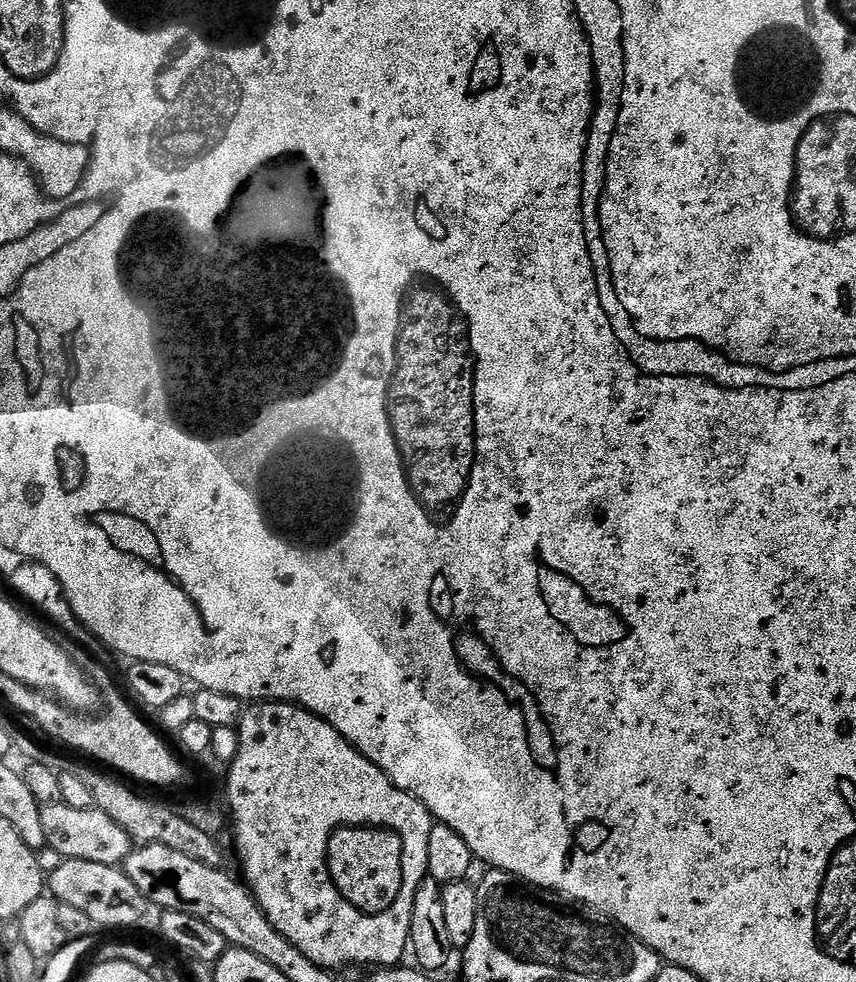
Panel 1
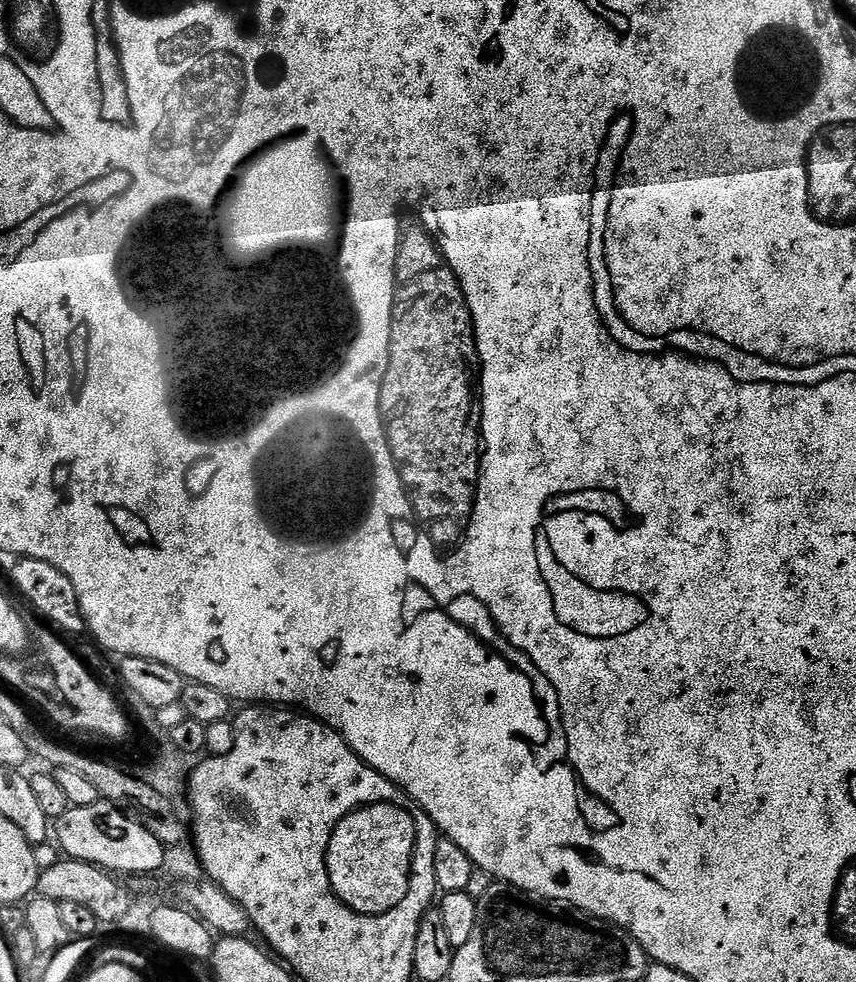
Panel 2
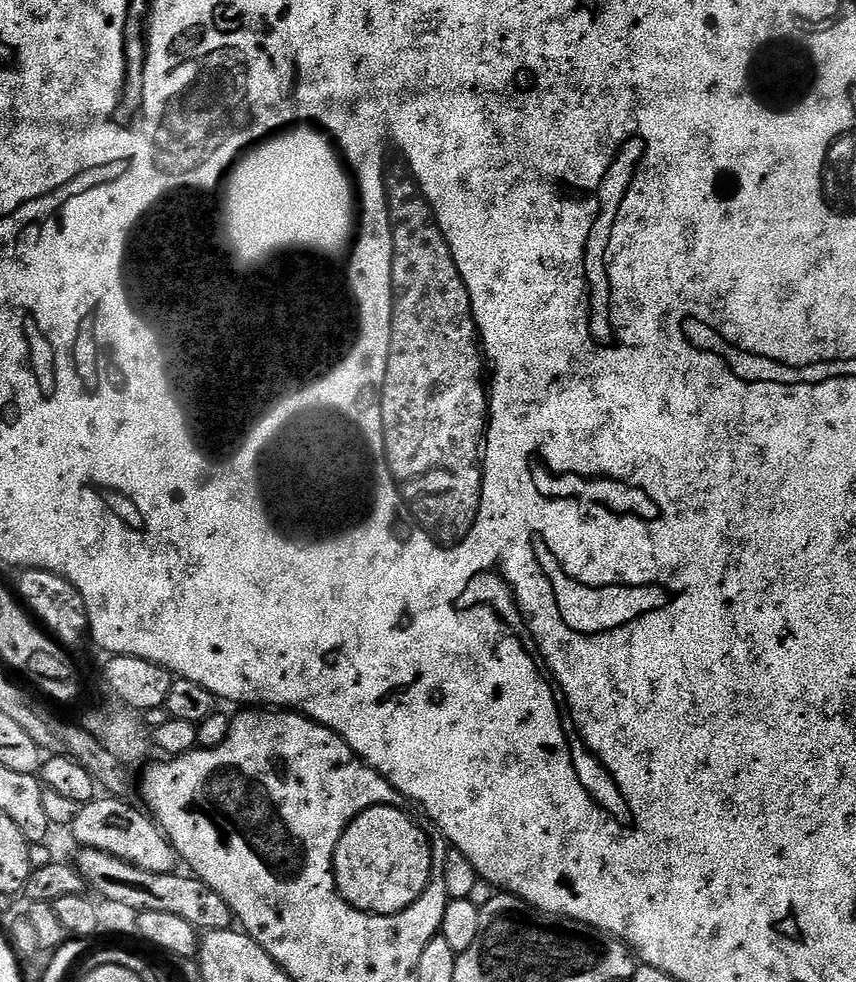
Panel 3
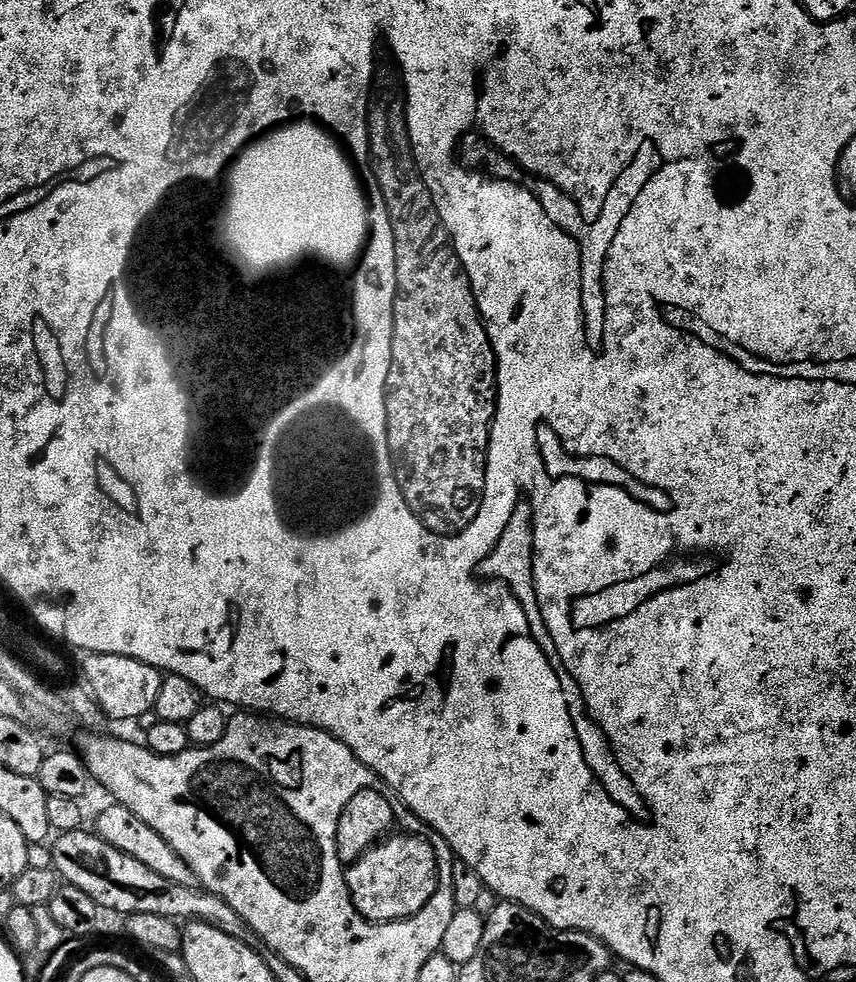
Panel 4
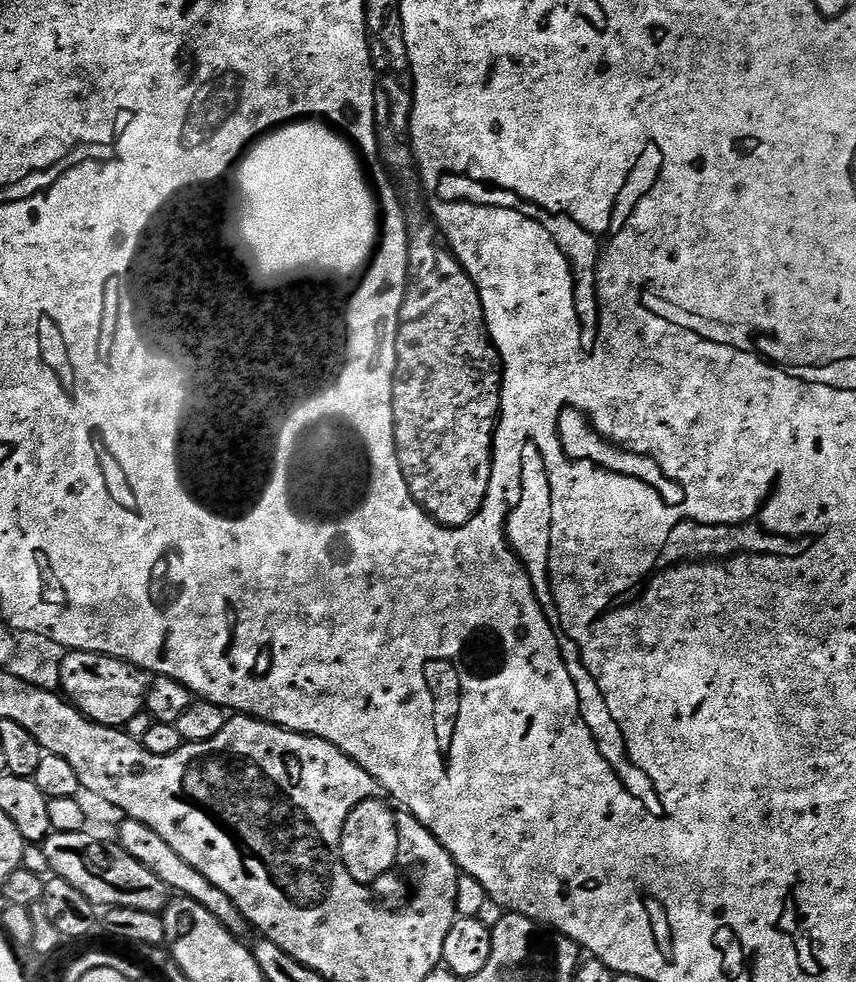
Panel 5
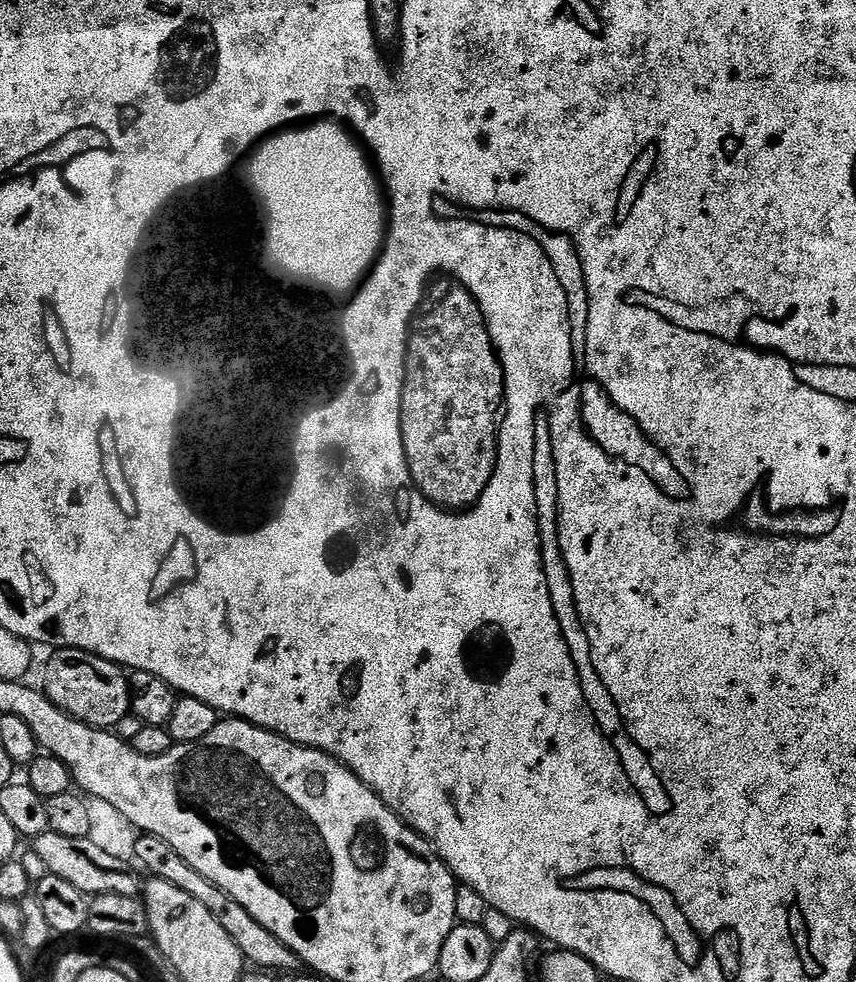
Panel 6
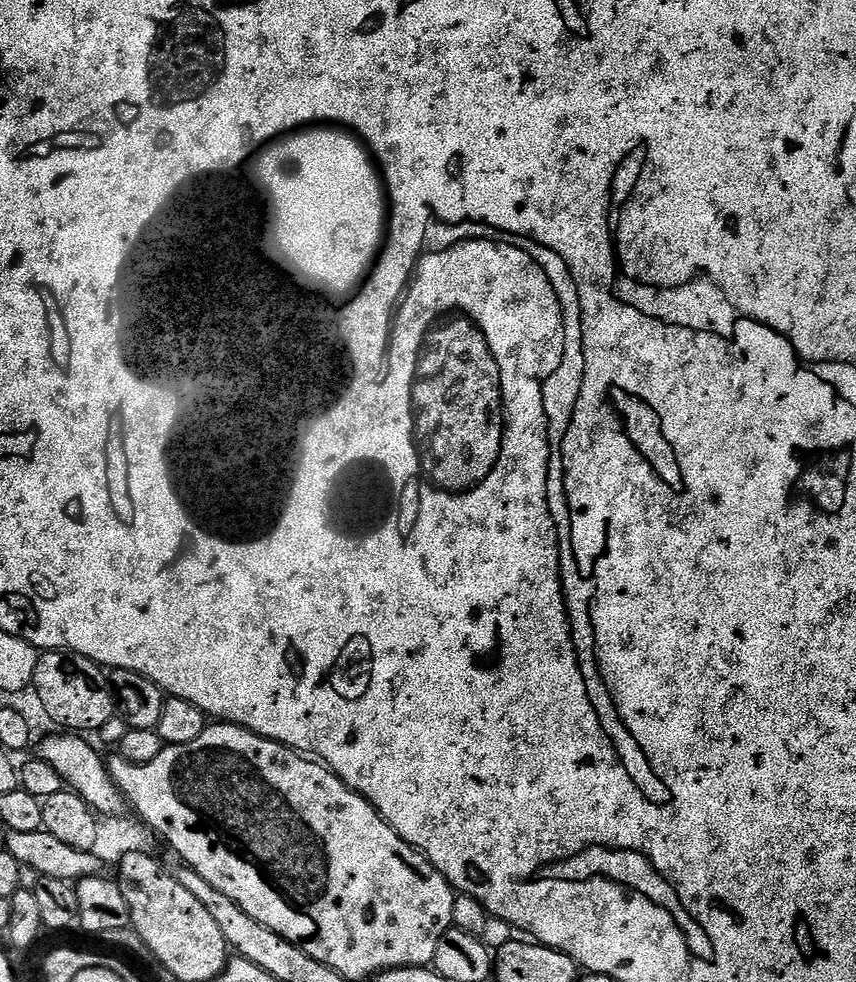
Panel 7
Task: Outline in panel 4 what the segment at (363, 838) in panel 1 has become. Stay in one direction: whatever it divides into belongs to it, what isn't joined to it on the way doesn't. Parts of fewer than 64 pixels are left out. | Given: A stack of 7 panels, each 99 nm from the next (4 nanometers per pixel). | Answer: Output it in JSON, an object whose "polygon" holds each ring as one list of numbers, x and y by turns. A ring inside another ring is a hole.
{"polygon":[[393,835,369,849,345,871,355,908,372,923,408,920,430,902,440,885,440,868,431,841]]}

